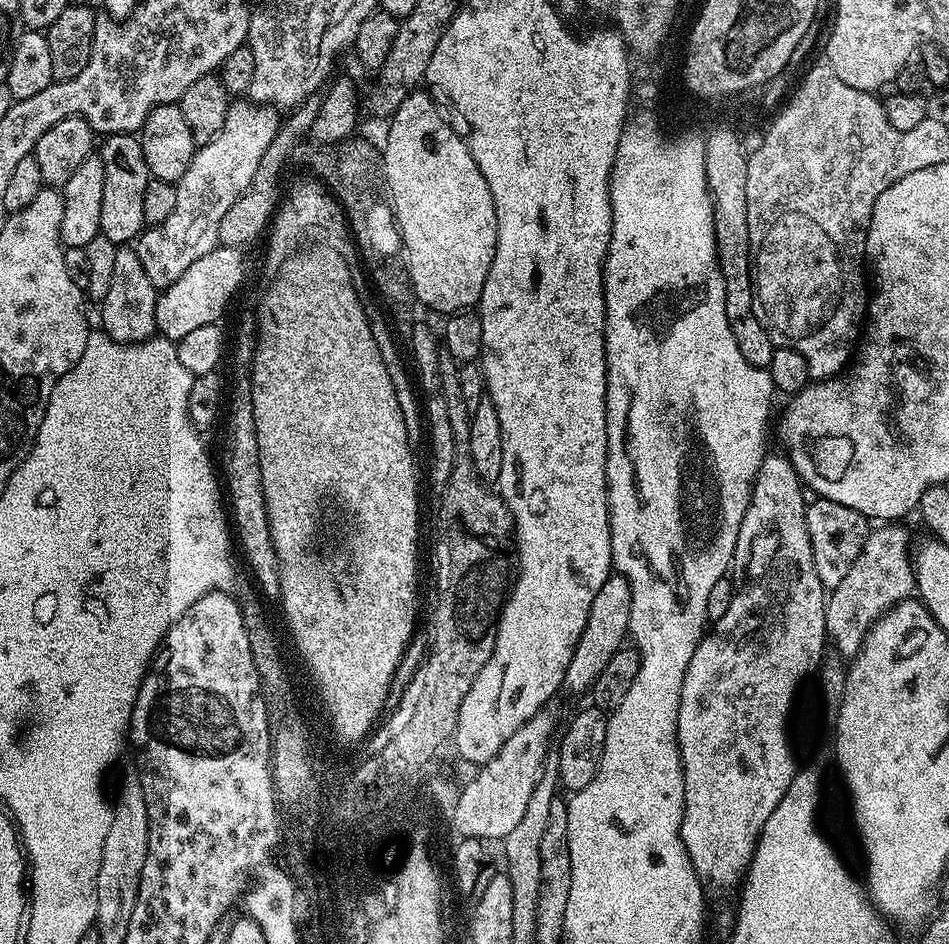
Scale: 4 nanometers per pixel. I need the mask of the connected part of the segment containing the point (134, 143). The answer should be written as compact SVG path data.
M117 132L103 137L104 145L99 145L98 155L106 170L106 187L102 189L102 222L100 235L110 238L117 246L128 246L144 231L142 201L149 182L146 158L142 146L135 135Z

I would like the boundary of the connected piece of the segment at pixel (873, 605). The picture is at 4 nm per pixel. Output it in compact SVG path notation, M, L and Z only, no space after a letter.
M888 522L885 523L883 526L873 527L871 531L869 531L866 542L862 546L862 554L858 554L857 560L854 561L854 566L850 566L850 570L848 571L848 573L846 573L846 578L842 578L842 582L838 582L838 586L831 589L831 591L827 593L826 603L824 605L824 613L826 614L826 626L828 627L827 639L831 641L831 643L832 640L834 643L836 643L836 646L834 646L835 651L839 653L841 657L851 658L855 656L856 653L859 652L860 647L864 644L864 638L865 636L867 636L873 624L875 624L876 621L879 620L880 617L883 616L889 608L893 608L894 605L900 603L900 601L909 599L909 597L913 595L916 586L914 560L913 557L910 555L910 548L908 552L908 532L906 529L900 527L904 526L901 526L899 523L896 522Z

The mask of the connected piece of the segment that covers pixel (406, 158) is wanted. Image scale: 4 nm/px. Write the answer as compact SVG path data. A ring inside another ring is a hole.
M413 90L404 97L404 101L391 113L388 124L388 137L382 143L382 171L388 199L395 216L396 225L400 231L400 243L402 245L402 260L406 265L409 282L412 285L412 293L415 299L426 307L433 308L436 312L451 314L463 312L479 305L482 286L486 286L486 278L490 274L490 266L494 262L494 250L498 238L498 218L494 210L494 198L490 194L490 186L486 186L486 178L482 178L482 170L478 170L478 162L474 162L472 151L468 149L467 139L452 129L452 124L436 109L437 101L427 91Z

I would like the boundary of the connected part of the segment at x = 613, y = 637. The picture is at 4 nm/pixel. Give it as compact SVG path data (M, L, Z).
M619 574L609 576L602 590L598 590L597 596L594 597L593 605L590 606L590 618L586 618L586 630L582 632L582 638L578 638L574 658L570 660L570 666L564 675L565 689L587 693L592 683L602 674L606 662L610 662L610 658L614 658L614 654L621 651L623 644L620 643L629 635L631 601L628 579Z

